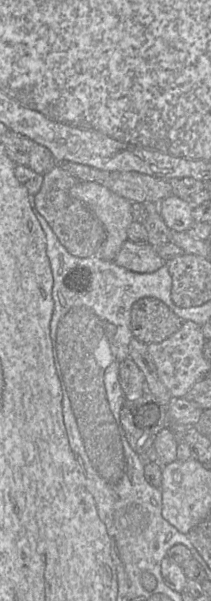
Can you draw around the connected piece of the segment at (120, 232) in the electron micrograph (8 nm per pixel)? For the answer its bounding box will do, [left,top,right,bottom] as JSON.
[69,181,135,261]

